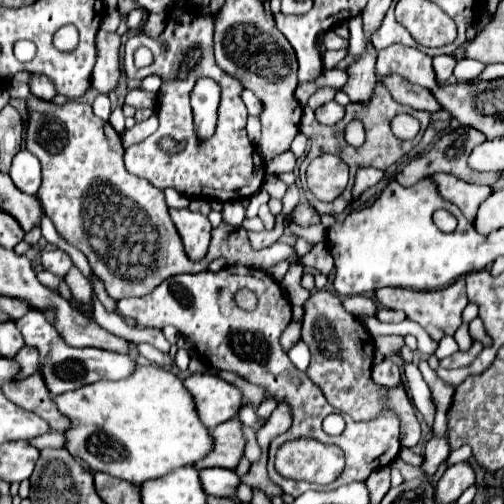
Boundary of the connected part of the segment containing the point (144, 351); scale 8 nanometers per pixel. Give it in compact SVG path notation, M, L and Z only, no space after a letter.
M137 344L137 352L139 352L143 358L147 358L149 362L153 362L153 364L159 364L159 366L171 366L169 354L159 352L159 350L157 350L155 346L151 346L151 344Z

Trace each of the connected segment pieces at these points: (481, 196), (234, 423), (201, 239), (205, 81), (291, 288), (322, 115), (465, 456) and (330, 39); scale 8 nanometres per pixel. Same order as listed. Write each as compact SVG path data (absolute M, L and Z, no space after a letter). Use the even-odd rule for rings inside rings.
M433 174L431 178L433 178L441 198L459 206L459 210L465 214L465 218L469 222L475 220L479 202L483 202L493 192L489 186L469 184L469 182L463 182L451 174Z
M237 418L227 420L223 424L219 424L217 428L211 430L211 438L215 442L211 454L207 454L207 458L201 458L199 462L195 462L197 470L203 468L213 468L213 466L221 466L221 468L235 468L237 462L243 456L243 448L245 448L245 440L241 434L241 422Z
M169 210L173 224L177 226L185 252L191 260L201 260L207 254L209 240L211 240L211 224L207 216L191 210Z
M199 78L195 88L191 90L195 130L199 138L209 138L215 132L219 94L221 94L221 88L211 78Z
M293 262L293 266L289 268L289 272L285 274L281 288L287 294L289 300L307 300L309 292L301 288L301 276L303 276L303 264Z
M331 100L331 102L323 104L323 106L319 106L319 108L315 110L315 114L317 114L317 120L319 120L321 124L337 124L337 122L343 118L345 108L339 106L335 100Z
M463 446L463 448L453 450L453 452L449 454L447 466L453 466L453 464L457 464L457 462L465 462L465 460L469 460L469 458L471 458L471 448L469 448L469 446Z
M329 30L327 34L323 34L323 44L327 50L339 50L339 48L345 48L347 46L347 40L345 38L339 38L333 30Z

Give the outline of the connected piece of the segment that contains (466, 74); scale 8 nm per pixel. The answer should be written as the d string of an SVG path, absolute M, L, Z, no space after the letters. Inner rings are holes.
M461 60L461 62L455 66L455 72L453 72L453 74L455 74L457 80L465 82L465 80L471 80L471 78L479 76L485 66L487 66L487 64L481 64L479 60Z

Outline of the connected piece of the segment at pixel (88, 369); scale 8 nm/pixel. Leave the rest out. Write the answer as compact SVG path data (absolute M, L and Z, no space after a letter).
M27 312L23 318L17 320L17 328L25 340L25 346L39 350L39 370L51 394L63 394L69 390L77 390L97 380L121 380L135 370L135 362L125 354L117 354L117 352L109 352L101 348L67 346L63 338L59 336L59 332L45 320L41 312Z

